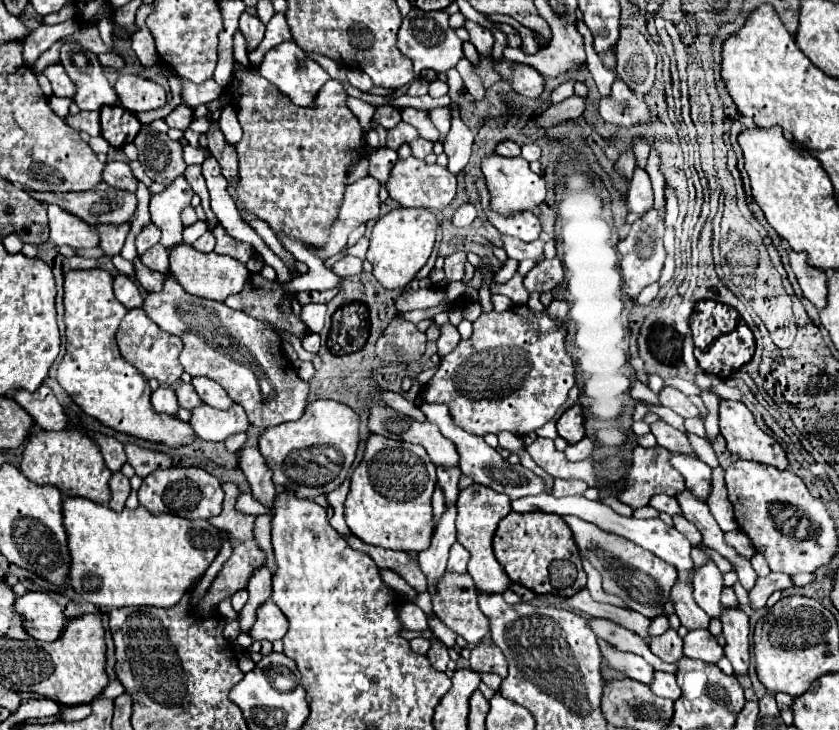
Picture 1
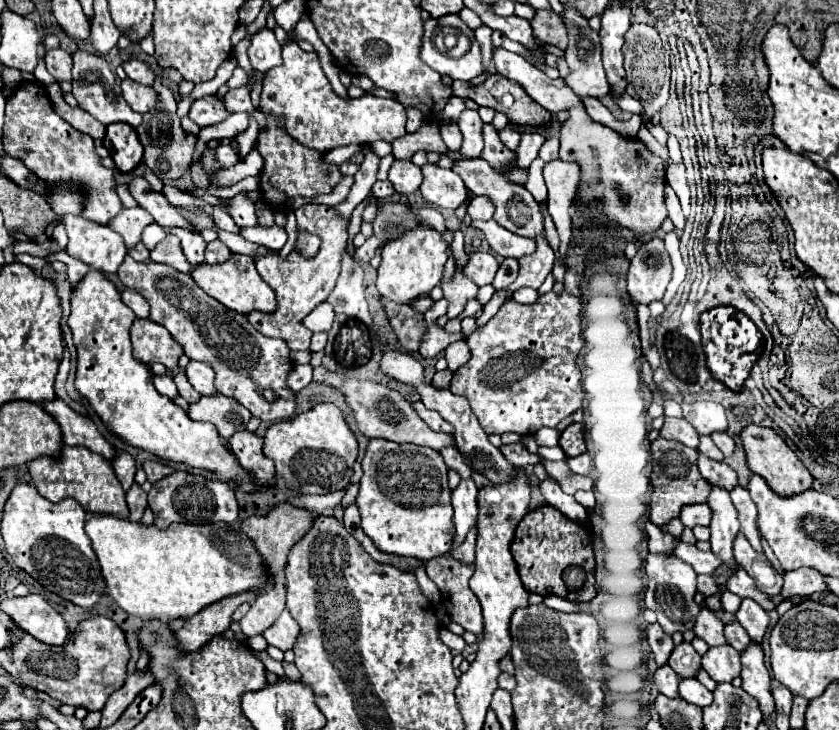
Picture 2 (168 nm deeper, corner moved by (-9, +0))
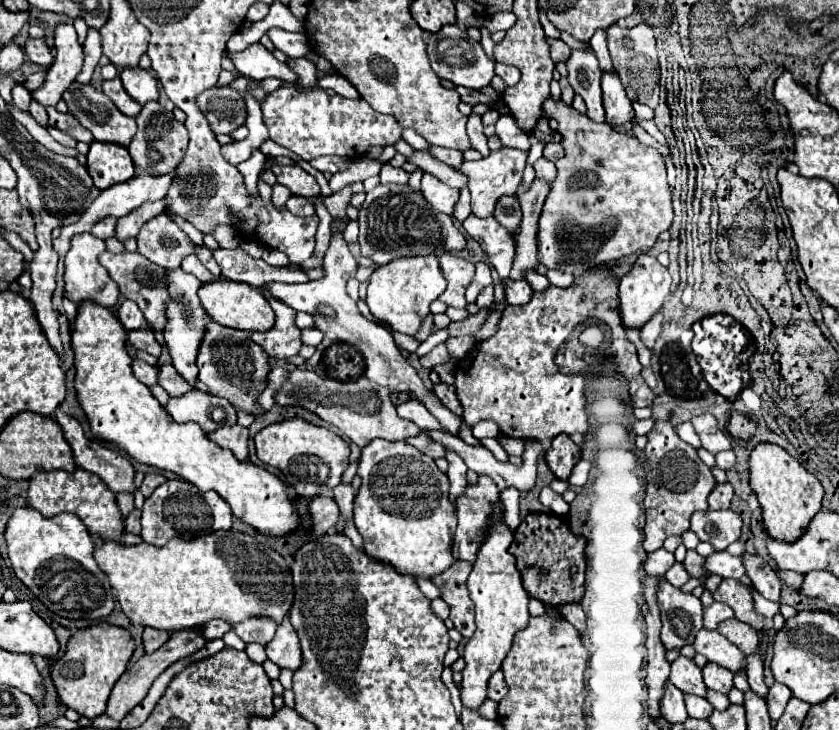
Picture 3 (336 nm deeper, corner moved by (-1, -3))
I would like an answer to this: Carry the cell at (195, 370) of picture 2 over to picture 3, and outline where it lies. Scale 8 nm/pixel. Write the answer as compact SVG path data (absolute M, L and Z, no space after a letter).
M177 267L177 269L165 269L165 285L169 291L169 301L165 303L167 323L163 327L163 341L173 357L173 367L187 379L187 383L195 385L195 379L197 379L195 359L197 359L201 341L207 333L207 323L211 321L197 297L197 291L201 289L203 283L195 275L185 273L181 267Z

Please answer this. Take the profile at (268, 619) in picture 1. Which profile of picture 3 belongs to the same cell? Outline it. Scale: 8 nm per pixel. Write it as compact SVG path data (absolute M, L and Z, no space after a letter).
M283 621L283 625L277 627L275 639L265 647L267 657L279 665L281 669L291 669L297 671L301 667L301 647L299 647L299 637L291 625L291 621Z

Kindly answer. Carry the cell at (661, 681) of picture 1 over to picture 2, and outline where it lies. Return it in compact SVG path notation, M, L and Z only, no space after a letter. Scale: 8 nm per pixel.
M681 678L679 680L679 696L695 706L711 704L711 692L695 678Z

